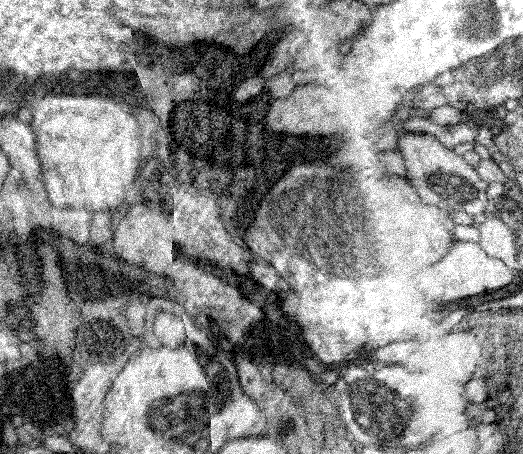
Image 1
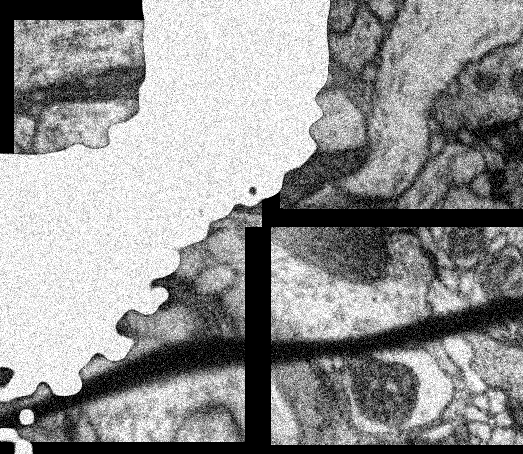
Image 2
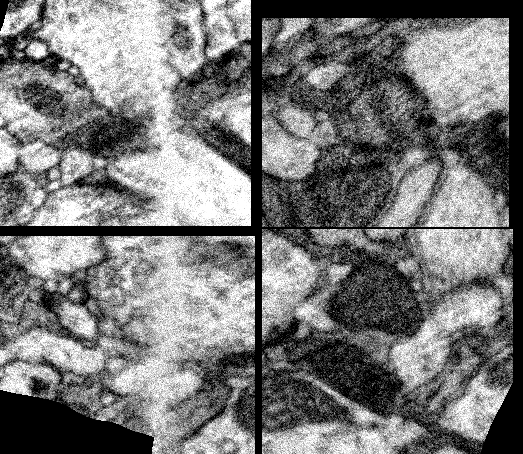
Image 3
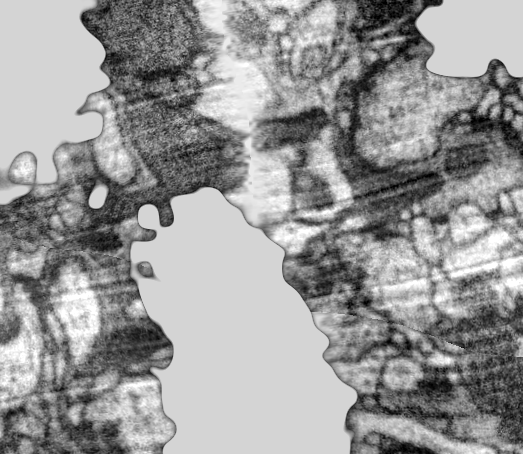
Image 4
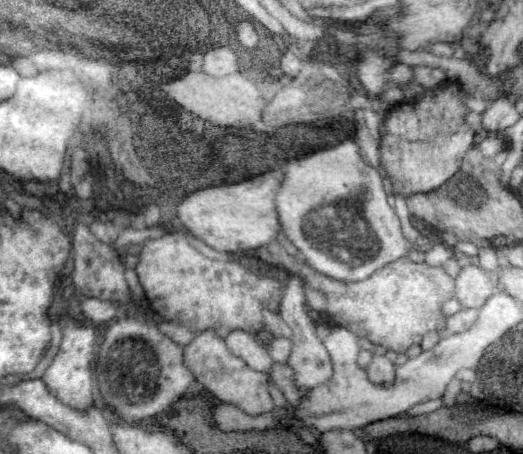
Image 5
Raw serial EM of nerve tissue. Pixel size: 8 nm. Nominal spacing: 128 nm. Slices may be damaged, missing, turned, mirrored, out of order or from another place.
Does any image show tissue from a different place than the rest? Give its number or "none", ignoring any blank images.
none

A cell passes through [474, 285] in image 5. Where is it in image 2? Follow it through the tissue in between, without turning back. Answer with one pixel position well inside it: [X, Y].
[467, 234]

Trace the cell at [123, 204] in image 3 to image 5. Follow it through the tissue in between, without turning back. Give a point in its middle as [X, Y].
[398, 305]

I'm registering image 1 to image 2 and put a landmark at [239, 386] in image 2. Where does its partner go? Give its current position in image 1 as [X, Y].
[270, 431]

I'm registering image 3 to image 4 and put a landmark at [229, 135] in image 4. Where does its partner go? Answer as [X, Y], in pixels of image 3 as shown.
[299, 182]

